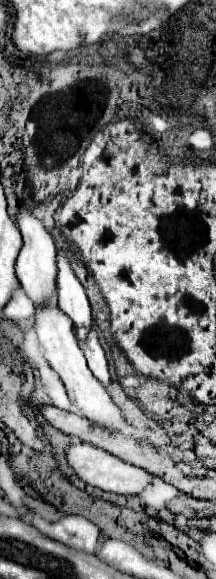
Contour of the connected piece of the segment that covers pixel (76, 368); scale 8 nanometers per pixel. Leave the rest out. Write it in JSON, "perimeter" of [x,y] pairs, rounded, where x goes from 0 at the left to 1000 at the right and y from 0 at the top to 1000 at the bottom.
{"perimeter":[[[213,516],[204,527],[167,527],[157,547],[167,547],[157,568],[167,568],[176,589],[194,596],[204,617],[231,627],[231,634],[278,648],[352,713],[398,720],[398,724],[417,724],[417,727],[435,727],[435,731],[454,731],[454,734],[472,734],[472,737],[528,737],[537,724],[565,724],[556,706],[519,696],[519,689],[491,679],[491,672],[463,665],[463,658],[407,637],[398,617],[389,617],[380,603],[361,599],[361,585],[343,579],[333,554],[269,534],[250,516]]]}

